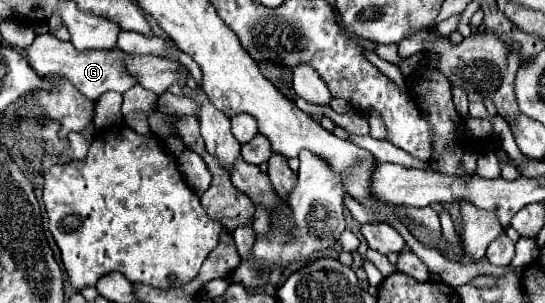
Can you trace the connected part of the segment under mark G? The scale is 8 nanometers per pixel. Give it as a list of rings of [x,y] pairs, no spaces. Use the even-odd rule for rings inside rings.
[[[41,34],[27,48],[29,64],[39,76],[61,76],[69,80],[85,98],[99,100],[101,94],[115,90],[119,94],[127,92],[137,84],[137,78],[125,68],[127,54],[119,48],[113,50],[77,50],[71,42],[61,42],[53,34]]]

